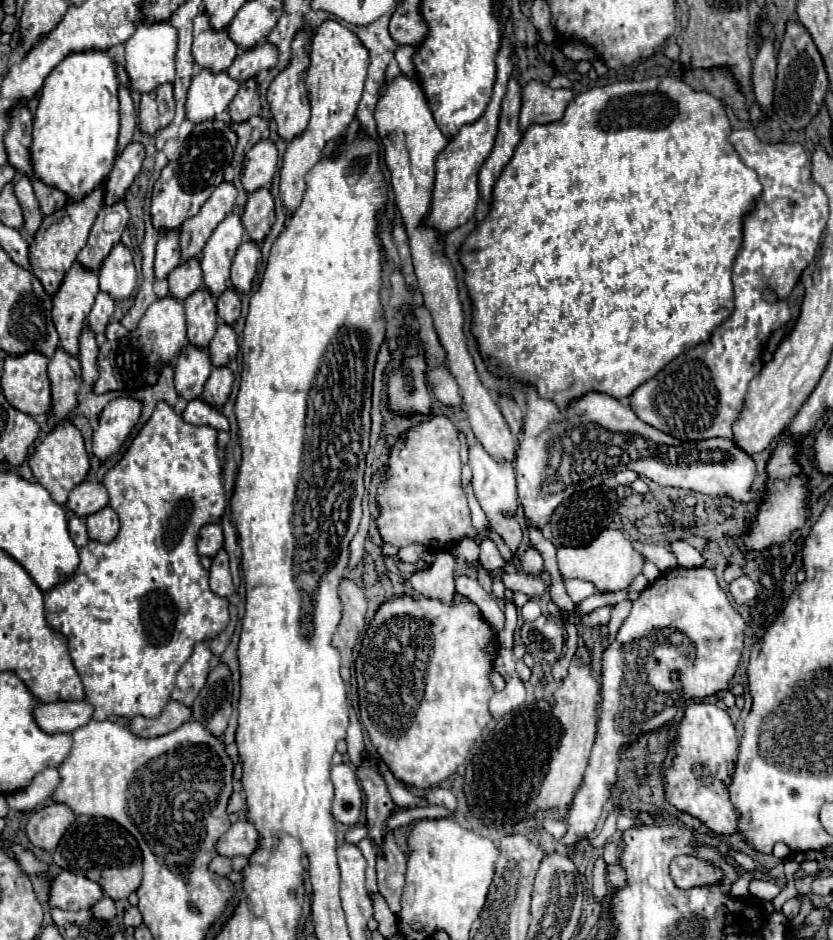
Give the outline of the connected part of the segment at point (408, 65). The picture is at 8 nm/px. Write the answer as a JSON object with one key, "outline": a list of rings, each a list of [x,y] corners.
{"outline":[[[400,45],[394,57],[396,57],[398,65],[400,65],[400,71],[402,71],[404,75],[408,75],[408,77],[412,77],[412,79],[414,79],[414,67],[412,67],[412,53],[414,53],[414,49],[412,49],[410,45]]]}

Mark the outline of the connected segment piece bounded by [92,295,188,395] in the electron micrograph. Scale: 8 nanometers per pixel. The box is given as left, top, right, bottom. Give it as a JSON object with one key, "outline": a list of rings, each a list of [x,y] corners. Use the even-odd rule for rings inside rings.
{"outline":[[[164,297],[154,301],[146,315],[142,317],[138,331],[132,331],[130,335],[118,339],[118,341],[104,341],[100,345],[100,353],[98,353],[98,379],[92,385],[92,391],[96,395],[104,395],[108,391],[120,391],[120,393],[134,393],[138,389],[146,389],[152,387],[158,381],[158,371],[162,371],[162,367],[166,363],[170,363],[178,351],[182,351],[182,347],[186,347],[188,339],[186,339],[186,323],[184,323],[184,307],[180,301],[176,301],[174,297]],[[148,333],[154,333],[154,337],[150,339]]]}

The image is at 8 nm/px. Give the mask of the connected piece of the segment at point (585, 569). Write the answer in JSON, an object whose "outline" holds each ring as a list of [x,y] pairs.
{"outline":[[[604,529],[586,547],[558,547],[558,567],[566,579],[586,579],[598,587],[598,591],[622,591],[642,573],[644,557],[632,545],[632,539],[624,531]]]}

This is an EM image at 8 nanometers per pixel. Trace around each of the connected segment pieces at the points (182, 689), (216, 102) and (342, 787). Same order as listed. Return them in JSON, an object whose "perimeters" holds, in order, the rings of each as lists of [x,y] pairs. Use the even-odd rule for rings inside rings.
{"perimeters":[[[[198,643],[194,647],[192,657],[178,671],[176,687],[170,695],[170,699],[190,707],[206,683],[206,677],[210,671],[210,661],[212,661],[212,653],[208,651],[206,643]]],[[[208,69],[196,71],[186,99],[186,119],[194,125],[206,119],[220,119],[230,105],[240,83],[226,73],[210,73]]],[[[346,763],[332,767],[332,783],[336,797],[332,801],[332,815],[344,825],[356,825],[362,811],[362,789],[356,773]]]]}

